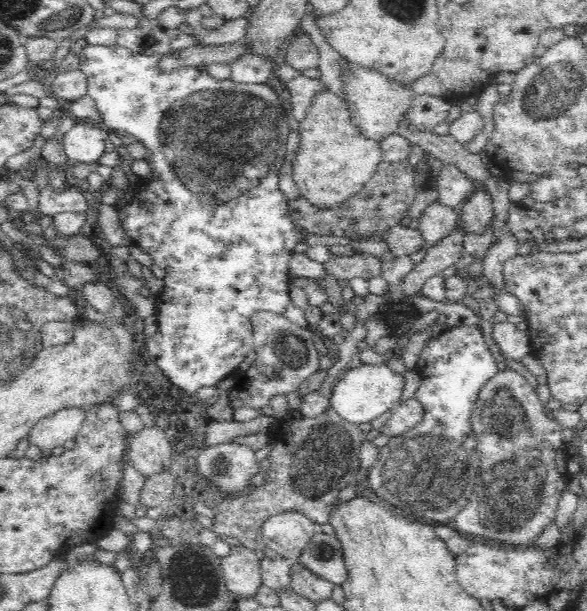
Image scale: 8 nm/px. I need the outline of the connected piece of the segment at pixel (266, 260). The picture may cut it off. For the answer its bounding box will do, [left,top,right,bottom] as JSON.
[79,44,309,396]

